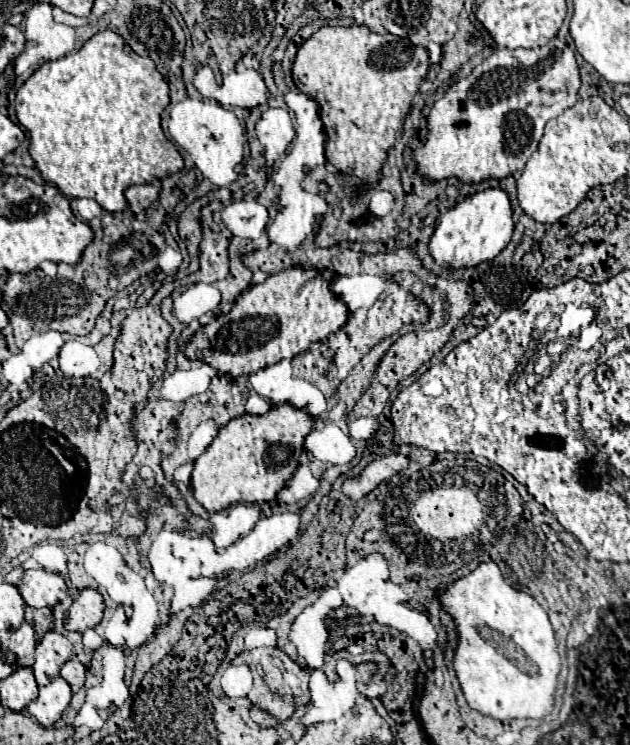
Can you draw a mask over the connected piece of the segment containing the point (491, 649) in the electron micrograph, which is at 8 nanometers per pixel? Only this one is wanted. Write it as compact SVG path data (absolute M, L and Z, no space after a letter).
M490 561L490 563L480 563L470 575L466 577L460 577L456 579L454 583L446 585L444 589L436 591L436 597L440 601L440 605L452 615L454 619L454 625L456 625L456 633L458 633L458 645L454 649L454 671L456 671L456 677L460 681L460 687L464 691L464 697L468 701L468 705L488 717L494 717L494 719L542 719L546 717L550 711L552 711L552 701L554 701L554 689L556 689L556 677L558 677L558 671L560 671L560 655L556 651L556 641L554 641L554 631L552 631L552 625L548 621L548 615L546 611L542 609L542 605L528 593L520 591L520 589L514 589L512 585L506 583L500 567Z

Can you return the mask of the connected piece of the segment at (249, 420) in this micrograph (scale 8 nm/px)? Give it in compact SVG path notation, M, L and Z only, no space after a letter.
M280 405L266 415L240 415L224 425L210 447L194 461L190 487L196 501L208 511L222 511L234 503L274 501L276 493L298 467L304 437L312 429L312 417L302 409Z

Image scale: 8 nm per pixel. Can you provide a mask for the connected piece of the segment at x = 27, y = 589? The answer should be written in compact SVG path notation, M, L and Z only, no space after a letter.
M44 569L24 571L24 577L18 589L20 589L22 599L30 607L50 607L52 609L56 603L64 601L68 595L68 587L64 579Z

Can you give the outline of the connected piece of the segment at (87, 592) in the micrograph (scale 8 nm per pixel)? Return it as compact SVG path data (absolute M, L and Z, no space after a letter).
M84 589L74 599L74 603L68 611L68 617L64 621L64 627L66 627L66 631L82 633L84 629L96 627L102 619L102 613L104 613L102 595L96 589Z

